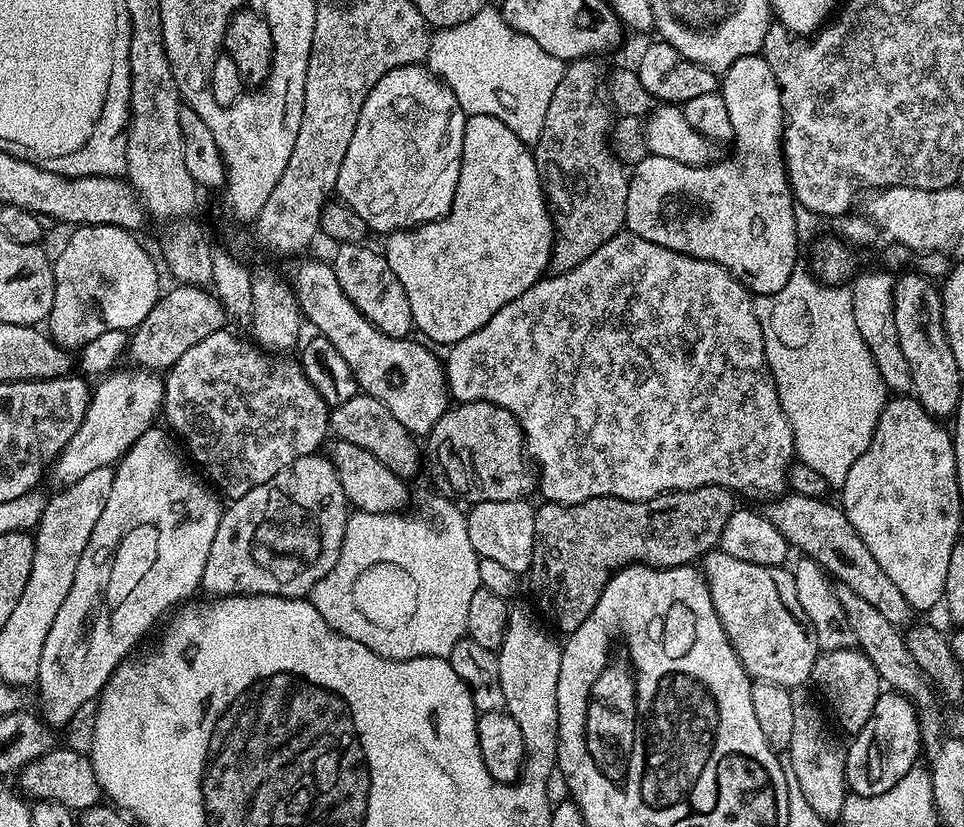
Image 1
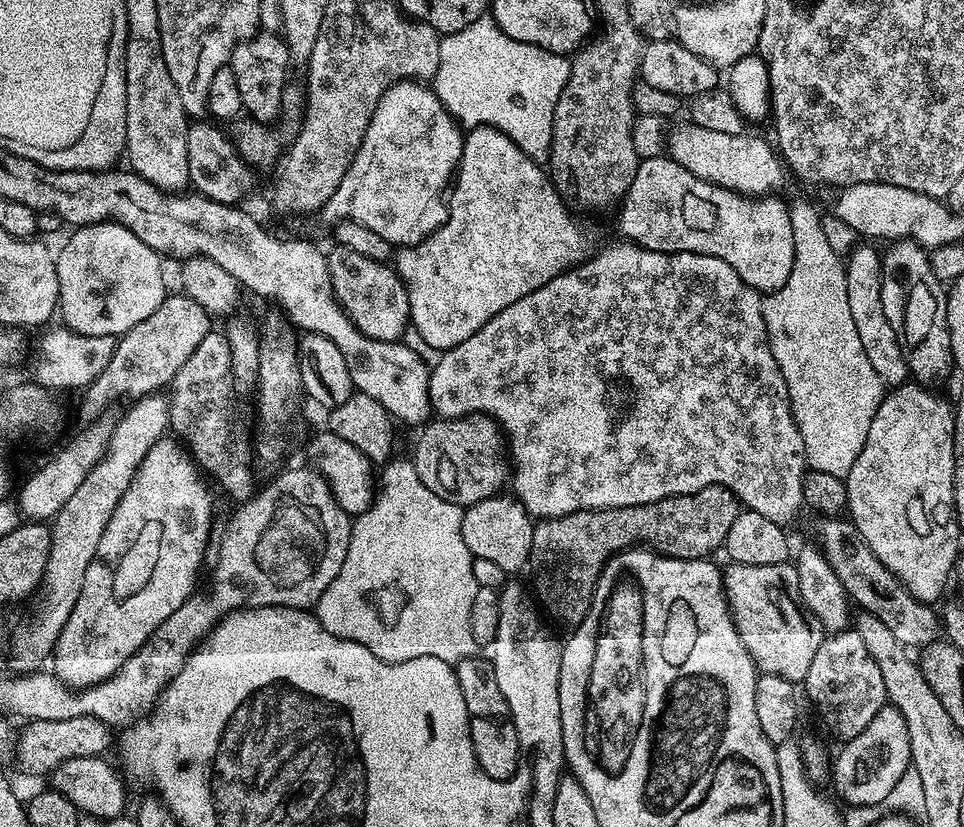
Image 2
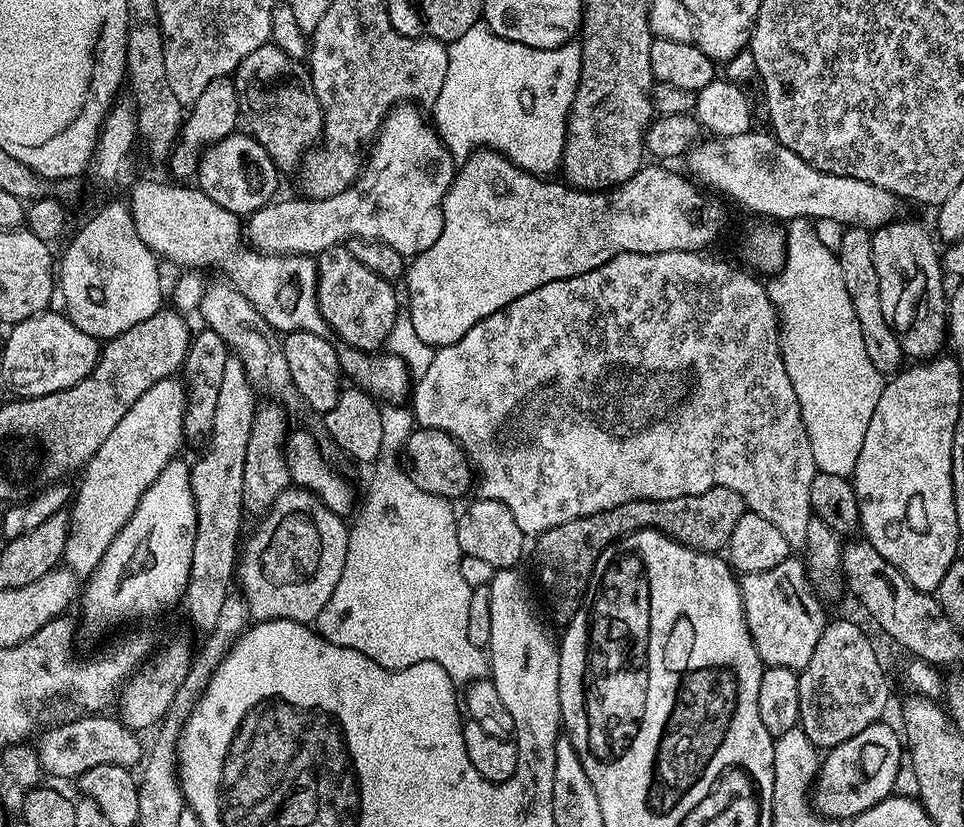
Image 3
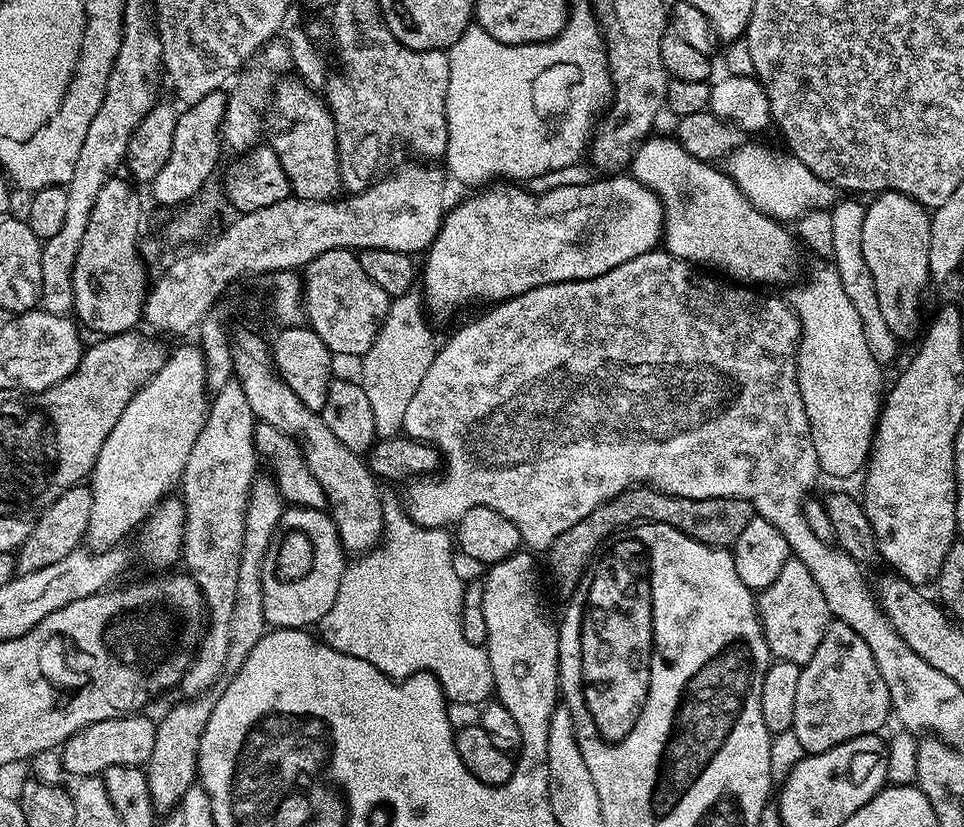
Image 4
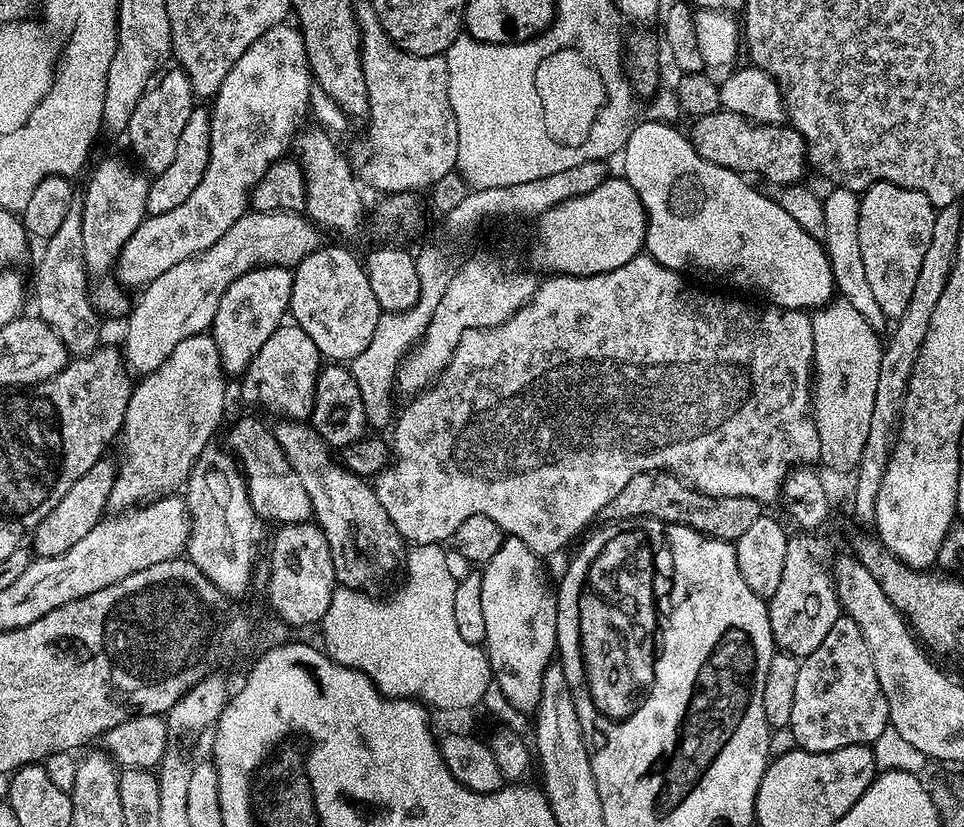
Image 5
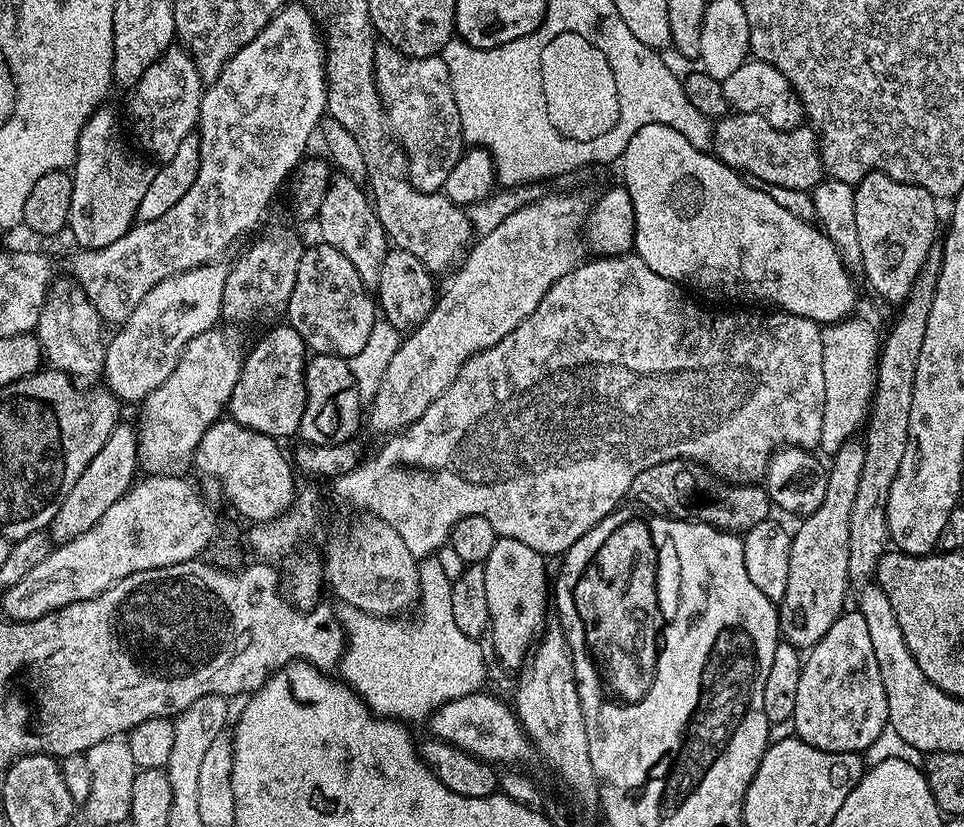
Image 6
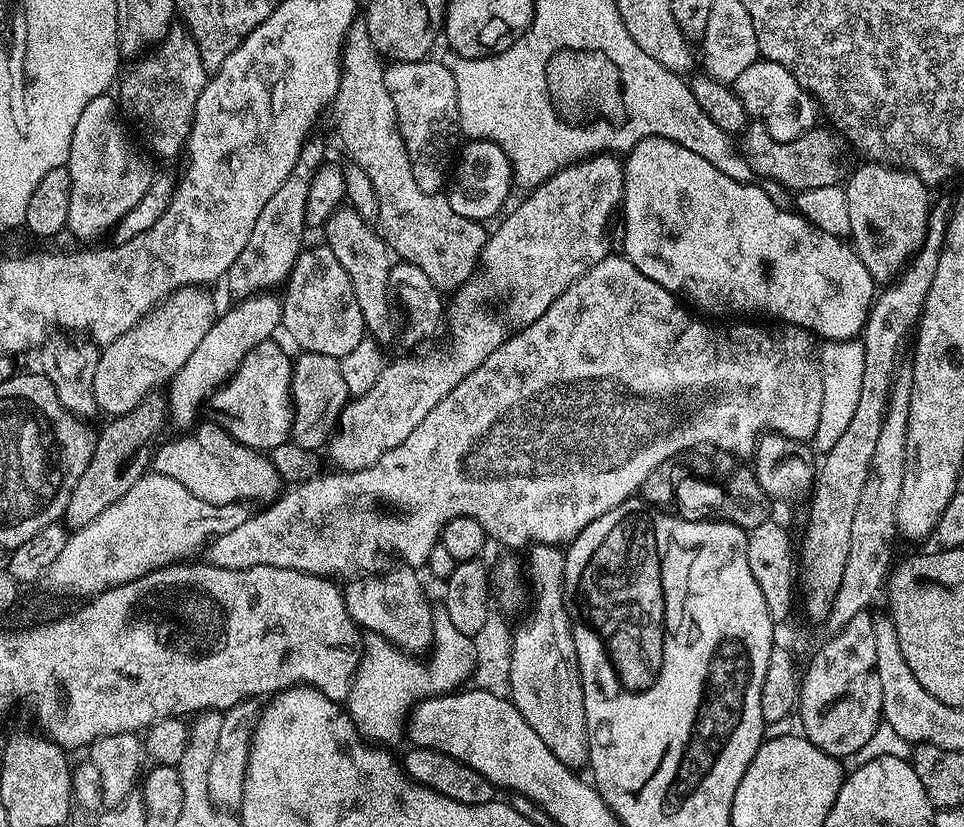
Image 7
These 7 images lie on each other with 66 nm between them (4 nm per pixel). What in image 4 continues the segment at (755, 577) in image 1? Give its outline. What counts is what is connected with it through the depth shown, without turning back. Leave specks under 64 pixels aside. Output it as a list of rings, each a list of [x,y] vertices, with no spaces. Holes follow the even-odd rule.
[[[795,558],[788,559],[786,566],[782,566],[782,574],[759,593],[758,611],[769,653],[775,659],[801,666],[814,658],[814,650],[818,650],[833,619],[826,598],[822,598],[822,590],[818,590],[818,582],[814,582],[814,574]]]

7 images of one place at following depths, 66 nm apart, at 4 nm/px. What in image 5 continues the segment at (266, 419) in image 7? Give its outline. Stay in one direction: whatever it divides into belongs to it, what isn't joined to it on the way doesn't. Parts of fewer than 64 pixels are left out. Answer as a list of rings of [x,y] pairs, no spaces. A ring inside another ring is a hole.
[[[285,322],[280,325],[266,342],[258,350],[258,354],[248,363],[248,368],[244,372],[240,384],[240,396],[248,404],[273,404],[276,408],[284,411],[285,417],[293,420],[307,421],[312,415],[314,398],[316,397],[316,380],[320,376],[322,367],[322,357],[318,346],[314,346],[314,341],[295,322]]]

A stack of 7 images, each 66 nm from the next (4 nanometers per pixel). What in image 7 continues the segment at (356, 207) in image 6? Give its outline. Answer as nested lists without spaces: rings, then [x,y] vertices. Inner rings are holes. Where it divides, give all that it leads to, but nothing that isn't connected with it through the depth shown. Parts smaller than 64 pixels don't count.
[[[341,206],[324,223],[322,235],[326,239],[326,247],[334,250],[334,258],[342,262],[342,270],[350,274],[350,286],[354,286],[354,298],[358,298],[358,308],[362,310],[364,327],[369,337],[377,341],[393,339],[394,313],[392,300],[388,297],[390,270],[394,263],[394,253],[387,240],[362,214],[351,206]],[[373,228],[373,229],[372,229]]]

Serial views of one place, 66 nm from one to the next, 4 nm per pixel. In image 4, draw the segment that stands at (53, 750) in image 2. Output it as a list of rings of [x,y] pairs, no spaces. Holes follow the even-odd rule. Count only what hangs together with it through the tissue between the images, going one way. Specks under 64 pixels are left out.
[[[129,714],[110,718],[106,722],[94,722],[82,730],[78,730],[59,749],[61,764],[69,777],[100,776],[110,766],[130,766],[138,768],[148,763],[150,754],[153,753],[157,721],[144,716],[145,714]]]

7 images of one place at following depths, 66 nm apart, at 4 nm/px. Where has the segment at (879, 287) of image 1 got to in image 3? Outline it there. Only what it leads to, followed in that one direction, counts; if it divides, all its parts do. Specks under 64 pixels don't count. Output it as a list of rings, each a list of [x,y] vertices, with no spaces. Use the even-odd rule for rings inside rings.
[[[859,226],[845,227],[838,255],[842,266],[842,279],[846,281],[846,294],[850,294],[850,303],[854,306],[854,314],[858,314],[858,326],[862,326],[862,343],[866,345],[866,355],[880,372],[895,374],[901,371],[906,357],[890,322],[886,322],[886,314],[882,314],[878,273],[874,271],[872,232]]]

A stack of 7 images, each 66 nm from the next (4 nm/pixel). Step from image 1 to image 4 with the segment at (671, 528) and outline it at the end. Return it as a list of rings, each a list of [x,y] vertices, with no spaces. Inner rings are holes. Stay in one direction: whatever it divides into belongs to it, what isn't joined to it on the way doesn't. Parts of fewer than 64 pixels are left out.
[[[637,486],[627,488],[622,494],[618,494],[613,500],[606,501],[598,510],[586,514],[582,522],[570,526],[566,534],[558,534],[558,538],[546,550],[548,556],[548,568],[556,579],[556,584],[565,594],[571,594],[576,590],[576,584],[584,569],[592,562],[592,557],[600,551],[602,545],[609,538],[615,537],[621,530],[627,530],[633,524],[647,522],[650,524],[665,524],[690,538],[694,538],[703,544],[709,544],[712,548],[731,549],[735,544],[738,534],[746,530],[754,515],[752,503],[742,498],[733,496],[719,496],[718,498],[706,498],[695,500],[694,498],[682,498],[671,496],[666,492],[659,492],[656,488]]]

